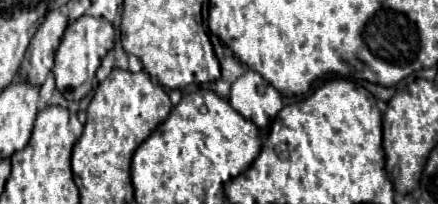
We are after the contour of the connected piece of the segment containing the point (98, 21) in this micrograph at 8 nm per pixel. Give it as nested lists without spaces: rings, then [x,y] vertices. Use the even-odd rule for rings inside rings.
[[[82,16],[74,24],[70,24],[62,36],[60,48],[56,50],[54,58],[54,78],[56,78],[56,88],[66,100],[82,100],[86,94],[92,92],[94,88],[94,76],[96,70],[102,62],[102,58],[112,50],[114,46],[114,28],[108,20],[104,18],[94,18],[94,16]]]

